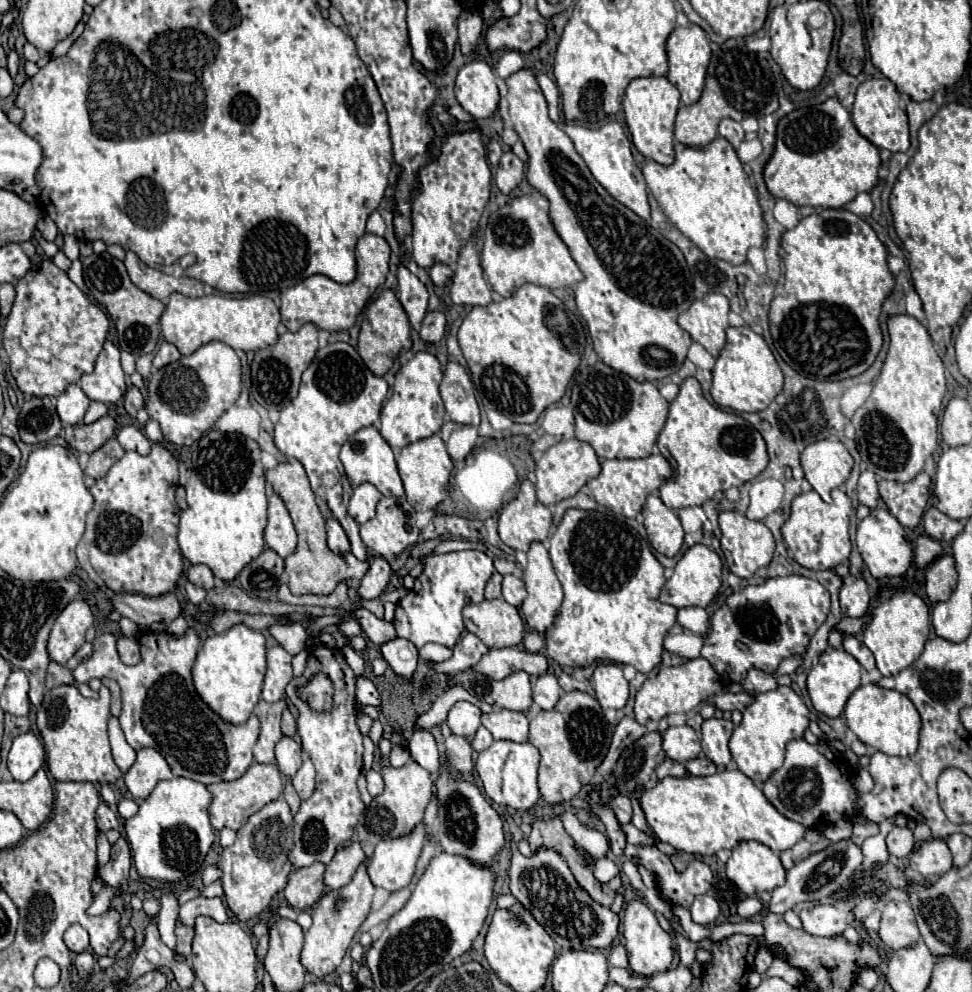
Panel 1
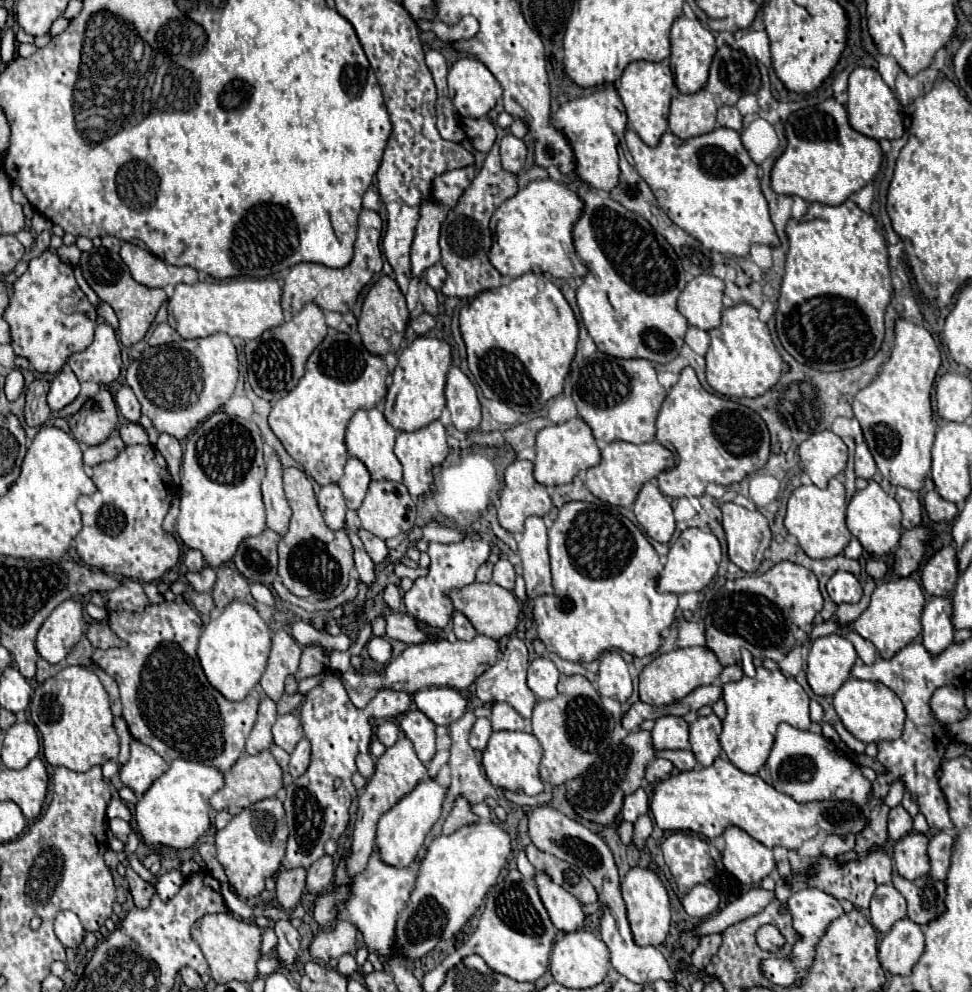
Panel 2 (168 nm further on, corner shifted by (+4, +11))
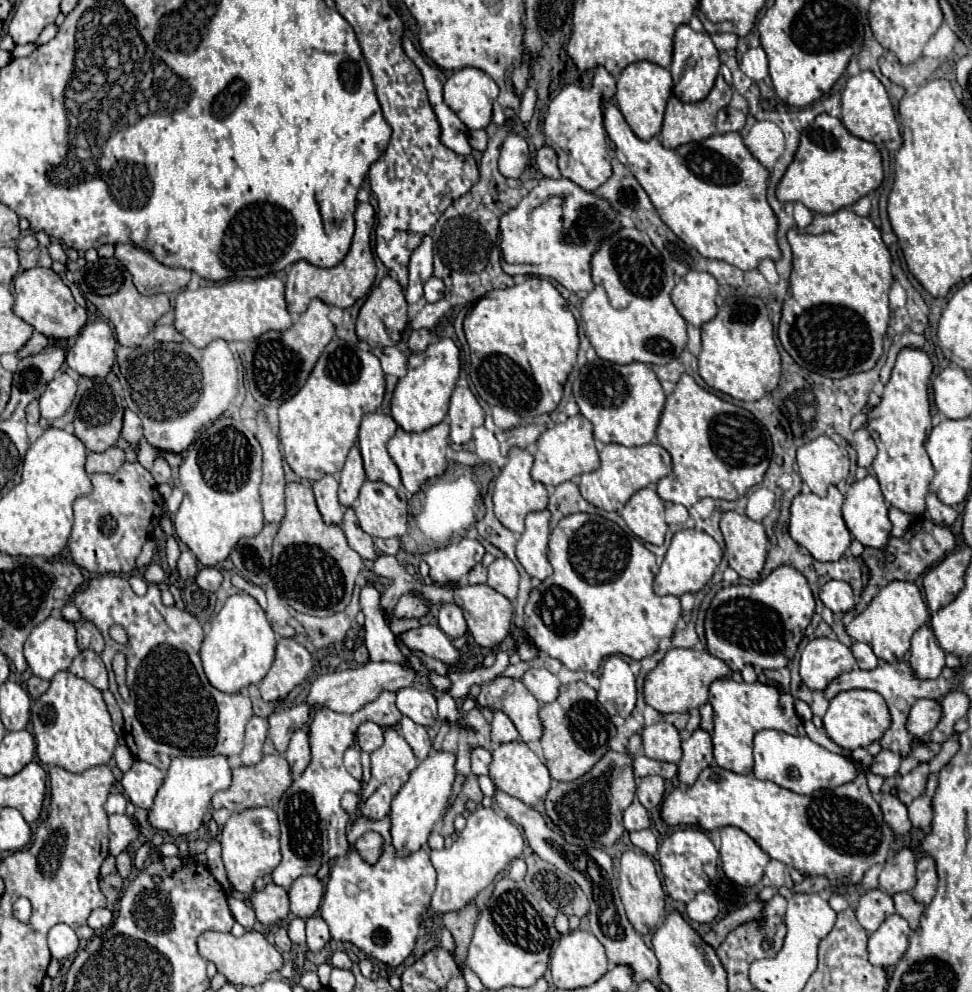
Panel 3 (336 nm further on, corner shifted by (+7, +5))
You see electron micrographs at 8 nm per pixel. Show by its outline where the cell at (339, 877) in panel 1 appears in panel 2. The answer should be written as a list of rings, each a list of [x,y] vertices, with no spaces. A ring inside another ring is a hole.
[[[323,855],[319,861],[315,861],[309,869],[307,869],[307,879],[305,879],[305,891],[311,895],[321,895],[327,885],[333,883],[333,875],[335,875],[335,863],[333,857]]]

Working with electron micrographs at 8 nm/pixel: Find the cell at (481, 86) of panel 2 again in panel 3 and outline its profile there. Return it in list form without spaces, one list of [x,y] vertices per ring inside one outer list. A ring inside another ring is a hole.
[[[464,67],[454,71],[444,83],[444,101],[468,129],[484,129],[492,119],[492,103],[498,97],[498,85],[480,69]]]

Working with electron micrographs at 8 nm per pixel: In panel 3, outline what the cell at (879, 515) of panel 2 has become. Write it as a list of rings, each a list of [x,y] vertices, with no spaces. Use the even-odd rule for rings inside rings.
[[[872,475],[850,485],[842,505],[842,515],[850,535],[864,547],[888,547],[892,523],[878,481]]]

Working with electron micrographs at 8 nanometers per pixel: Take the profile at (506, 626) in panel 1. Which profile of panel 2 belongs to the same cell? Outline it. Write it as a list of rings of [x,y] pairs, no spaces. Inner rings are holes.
[[[475,581],[475,583],[471,583],[471,585],[461,587],[461,589],[447,591],[445,595],[451,599],[453,607],[455,607],[457,611],[461,611],[461,613],[473,623],[473,627],[477,629],[477,633],[479,633],[479,635],[485,635],[485,637],[489,637],[489,639],[501,639],[501,637],[505,637],[505,635],[511,635],[511,633],[515,631],[517,623],[519,623],[521,605],[519,605],[517,597],[515,597],[511,591],[499,587],[499,585],[493,583],[493,581],[491,581],[491,583],[477,583],[477,581]]]

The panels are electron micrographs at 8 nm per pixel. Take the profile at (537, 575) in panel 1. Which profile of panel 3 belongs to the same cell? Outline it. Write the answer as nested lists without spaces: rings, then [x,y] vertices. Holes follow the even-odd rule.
[[[536,511],[526,517],[526,531],[520,535],[516,545],[516,557],[532,579],[544,581],[552,575],[548,561],[548,535],[550,535],[550,511]]]

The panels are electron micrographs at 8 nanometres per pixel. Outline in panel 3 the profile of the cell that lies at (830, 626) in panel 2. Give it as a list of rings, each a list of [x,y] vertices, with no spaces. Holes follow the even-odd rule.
[[[892,581],[882,587],[876,597],[868,603],[868,607],[846,625],[846,633],[856,641],[868,643],[880,661],[890,663],[902,659],[908,653],[914,631],[920,629],[920,625],[924,625],[926,621],[928,609],[920,589],[908,581]]]

